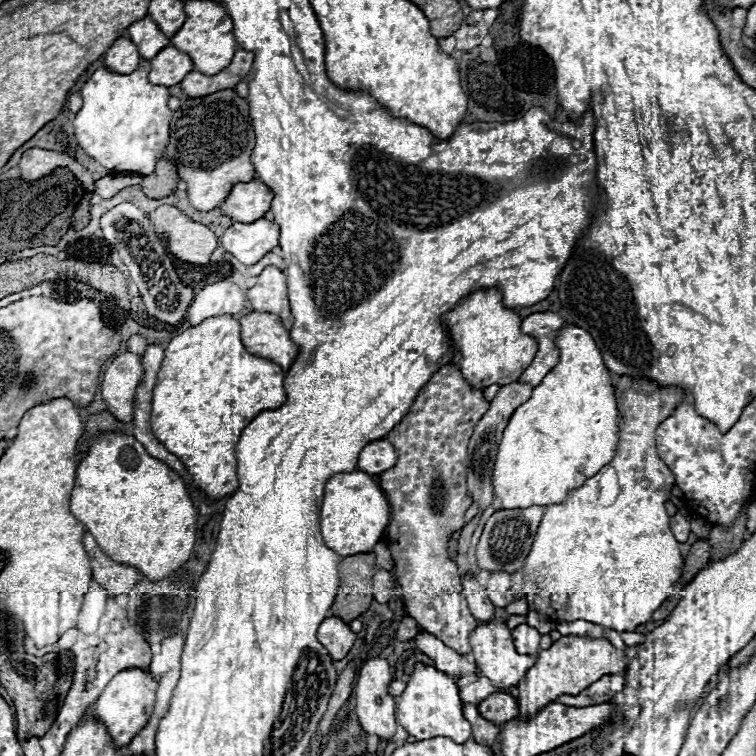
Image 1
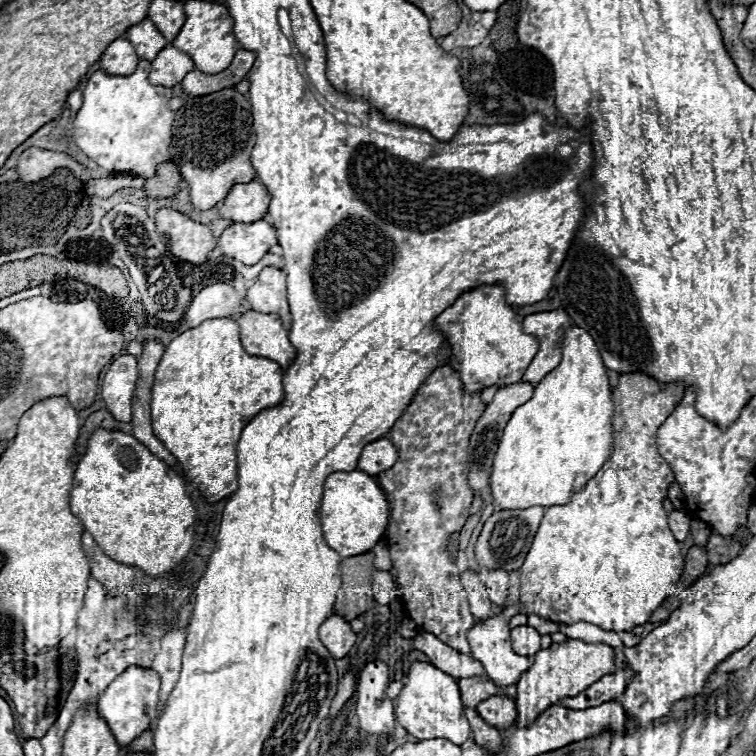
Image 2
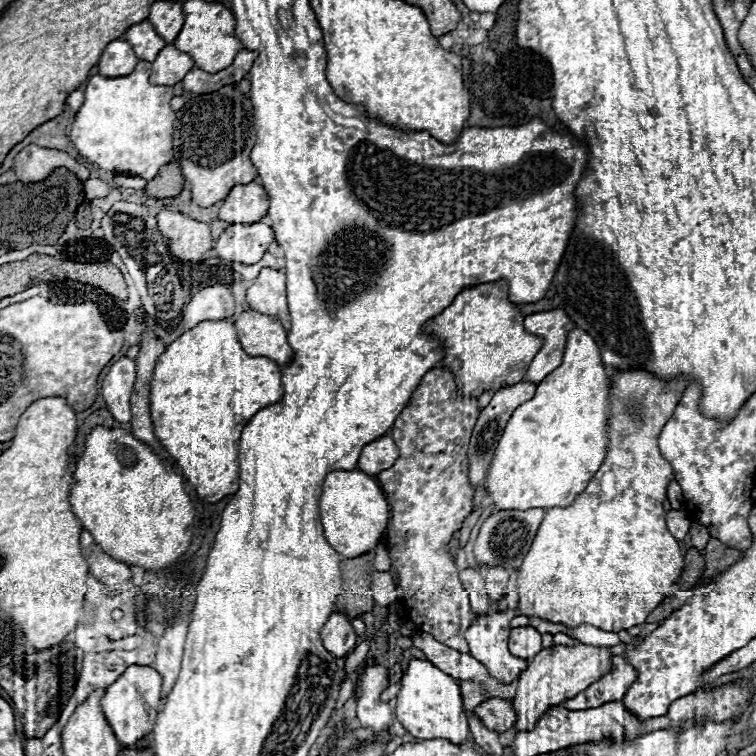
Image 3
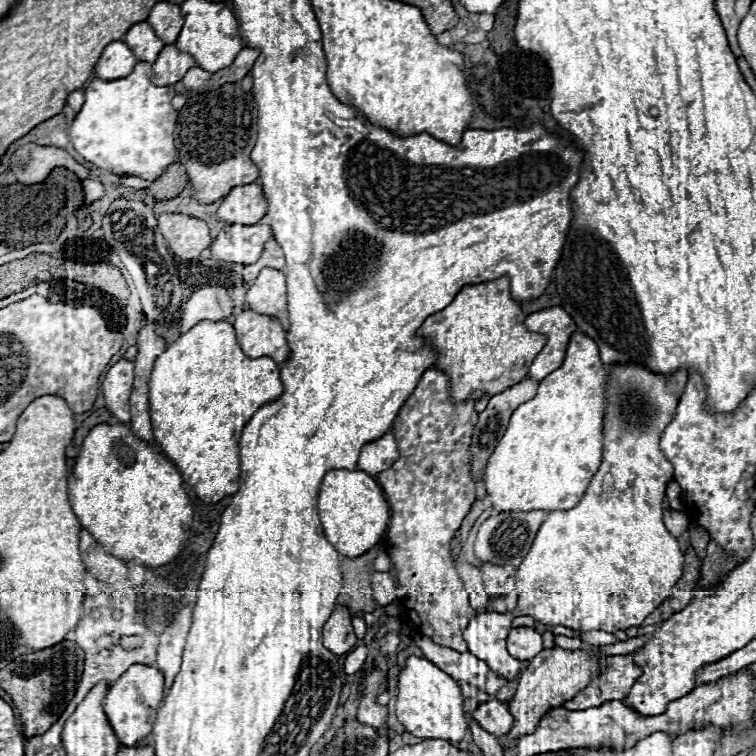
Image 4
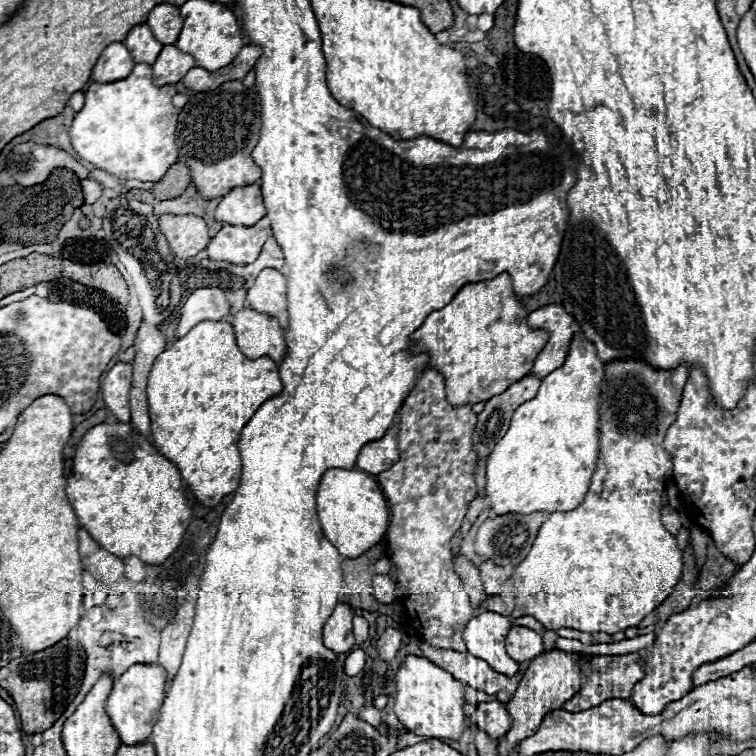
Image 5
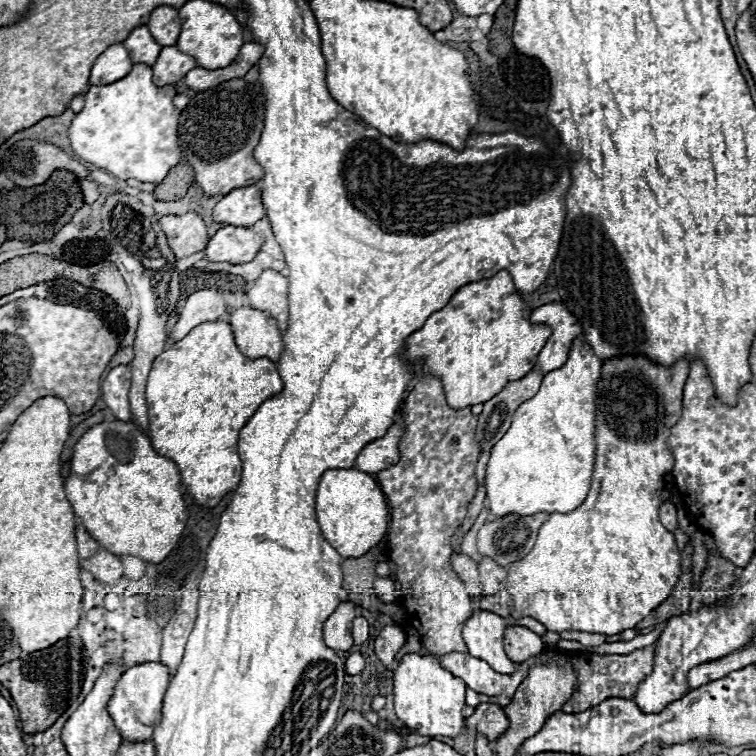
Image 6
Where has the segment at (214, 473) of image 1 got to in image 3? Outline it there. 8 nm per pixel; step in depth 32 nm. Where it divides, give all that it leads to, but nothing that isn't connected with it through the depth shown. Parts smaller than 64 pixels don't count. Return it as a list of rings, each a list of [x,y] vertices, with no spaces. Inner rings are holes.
[[[204,320],[176,338],[158,358],[150,382],[154,434],[180,466],[198,496],[216,504],[238,490],[238,440],[242,428],[264,406],[284,394],[280,366],[270,358],[248,356],[230,320]]]

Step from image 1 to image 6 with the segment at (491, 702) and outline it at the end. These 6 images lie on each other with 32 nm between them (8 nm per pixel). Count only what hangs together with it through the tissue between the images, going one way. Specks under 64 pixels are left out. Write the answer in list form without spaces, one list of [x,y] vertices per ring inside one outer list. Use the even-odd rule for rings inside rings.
[[[480,704],[476,712],[470,718],[466,718],[466,730],[484,734],[490,742],[494,742],[506,728],[508,720],[498,704]]]

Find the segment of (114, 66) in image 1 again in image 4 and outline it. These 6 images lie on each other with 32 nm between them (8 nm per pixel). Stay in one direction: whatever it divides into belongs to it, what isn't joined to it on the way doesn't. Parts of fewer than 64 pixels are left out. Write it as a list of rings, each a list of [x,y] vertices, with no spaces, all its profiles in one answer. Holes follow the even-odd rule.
[[[110,42],[104,48],[94,68],[94,76],[100,80],[118,80],[122,76],[128,76],[134,64],[136,64],[136,58],[124,42]]]

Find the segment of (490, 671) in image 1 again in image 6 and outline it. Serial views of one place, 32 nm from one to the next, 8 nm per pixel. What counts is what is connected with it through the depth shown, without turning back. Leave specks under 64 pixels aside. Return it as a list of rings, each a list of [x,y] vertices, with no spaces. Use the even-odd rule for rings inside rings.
[[[480,610],[480,612],[474,612],[464,622],[464,628],[462,628],[462,636],[468,646],[468,652],[488,662],[488,666],[494,672],[502,672],[502,674],[510,674],[516,668],[516,664],[508,660],[502,646],[506,624],[508,624],[506,618]]]

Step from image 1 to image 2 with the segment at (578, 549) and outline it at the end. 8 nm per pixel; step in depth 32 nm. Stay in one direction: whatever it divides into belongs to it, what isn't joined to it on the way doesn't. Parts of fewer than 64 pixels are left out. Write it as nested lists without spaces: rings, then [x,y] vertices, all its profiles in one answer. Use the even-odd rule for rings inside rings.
[[[636,372],[636,374],[618,374],[618,380],[616,380],[616,386],[612,388],[612,404],[614,404],[614,418],[612,418],[612,438],[614,438],[614,442],[612,442],[612,452],[610,452],[610,458],[604,462],[604,466],[600,468],[600,472],[582,488],[582,492],[576,492],[574,496],[572,496],[572,500],[570,500],[570,504],[566,504],[566,506],[550,506],[548,510],[546,510],[546,514],[544,514],[544,518],[542,518],[542,524],[540,524],[540,528],[538,528],[538,532],[536,532],[536,536],[534,536],[534,542],[532,542],[532,546],[530,546],[530,552],[526,554],[526,560],[524,560],[524,564],[522,564],[522,568],[520,568],[520,602],[522,602],[522,608],[524,608],[524,614],[536,614],[536,616],[540,616],[540,618],[546,618],[546,620],[552,620],[552,622],[560,622],[560,624],[576,624],[576,622],[588,622],[588,624],[594,624],[594,626],[600,626],[602,630],[614,630],[614,632],[622,632],[622,630],[632,630],[634,626],[642,626],[642,624],[646,624],[648,622],[648,616],[664,602],[664,598],[666,598],[666,594],[674,588],[674,584],[680,580],[680,574],[682,574],[682,568],[684,568],[684,558],[682,558],[682,554],[680,554],[680,546],[678,546],[678,540],[672,536],[672,532],[670,532],[670,528],[668,528],[668,524],[666,524],[666,510],[664,510],[664,506],[662,506],[662,502],[666,500],[666,496],[668,496],[668,486],[674,482],[674,474],[672,474],[672,470],[670,470],[670,466],[668,466],[668,462],[658,454],[658,446],[656,446],[656,434],[658,434],[658,428],[664,424],[664,420],[674,412],[674,408],[676,408],[676,404],[682,400],[682,396],[684,396],[684,384],[682,382],[668,382],[668,384],[664,384],[664,382],[658,382],[658,380],[654,380],[652,376],[648,376],[648,374],[642,374],[642,372]],[[606,470],[614,470],[614,480],[604,480],[604,472]]]

